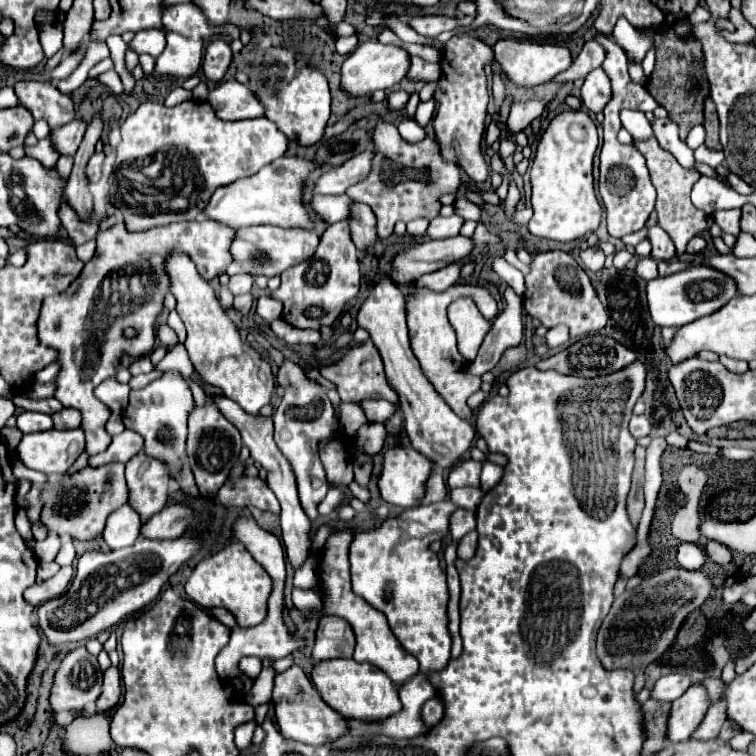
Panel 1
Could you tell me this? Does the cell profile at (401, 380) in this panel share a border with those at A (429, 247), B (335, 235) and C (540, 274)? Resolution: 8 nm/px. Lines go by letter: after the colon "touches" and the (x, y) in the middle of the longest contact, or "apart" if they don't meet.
A: touches (393, 281)
B: touches (359, 265)
C: apart

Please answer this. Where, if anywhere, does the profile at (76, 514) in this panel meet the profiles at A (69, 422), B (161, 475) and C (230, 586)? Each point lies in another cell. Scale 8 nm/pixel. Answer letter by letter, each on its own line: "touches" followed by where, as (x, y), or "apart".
A: apart
B: touches (125, 482)
C: apart

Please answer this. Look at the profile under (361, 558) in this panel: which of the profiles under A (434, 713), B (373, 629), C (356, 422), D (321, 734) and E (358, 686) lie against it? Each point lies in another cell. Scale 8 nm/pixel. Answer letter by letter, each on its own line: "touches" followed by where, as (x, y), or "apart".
A: touches (420, 709)
B: touches (381, 613)
C: apart
D: touches (346, 723)
E: touches (379, 720)

